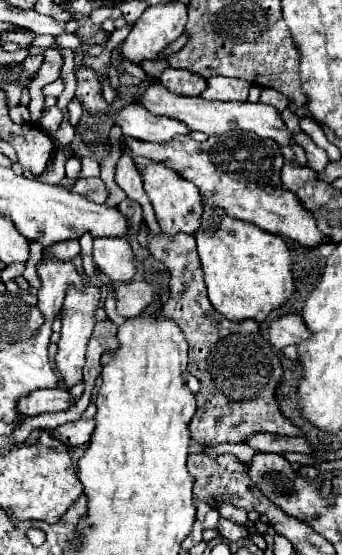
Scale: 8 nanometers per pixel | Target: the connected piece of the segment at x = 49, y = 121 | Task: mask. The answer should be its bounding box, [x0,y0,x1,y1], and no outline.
[39,106,63,135]

